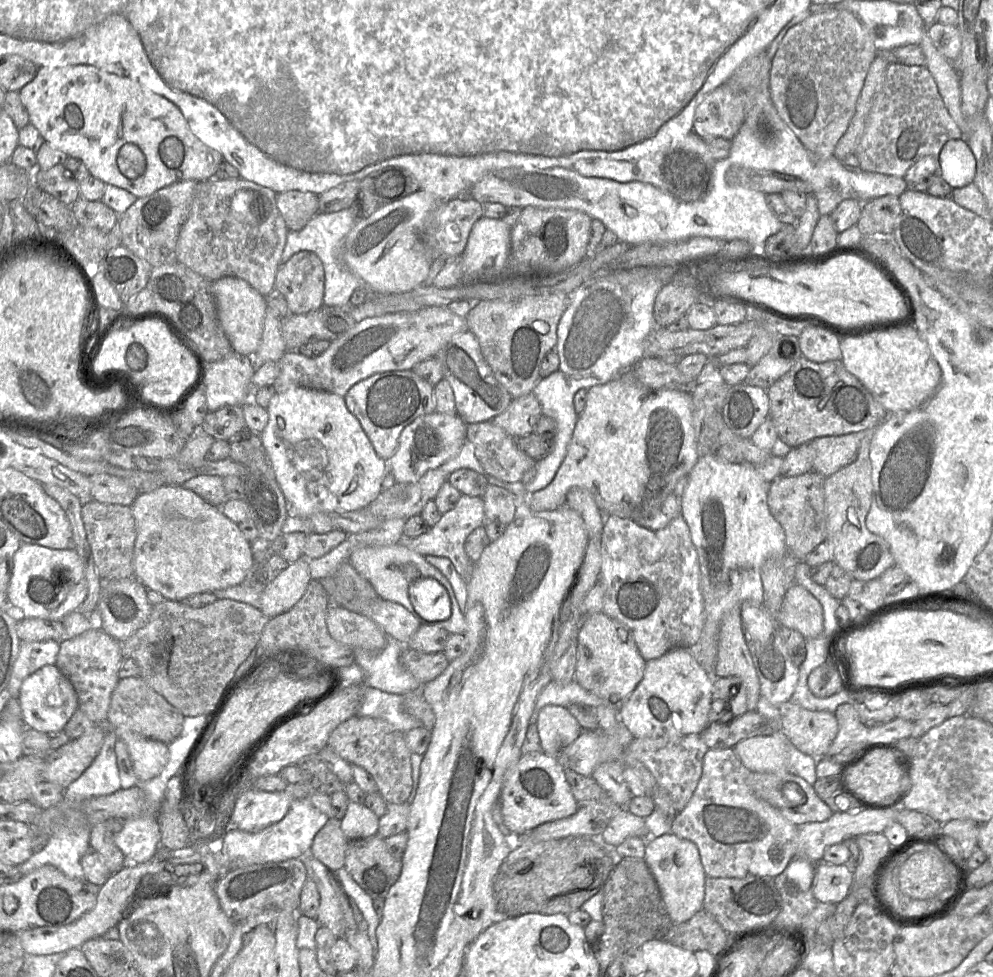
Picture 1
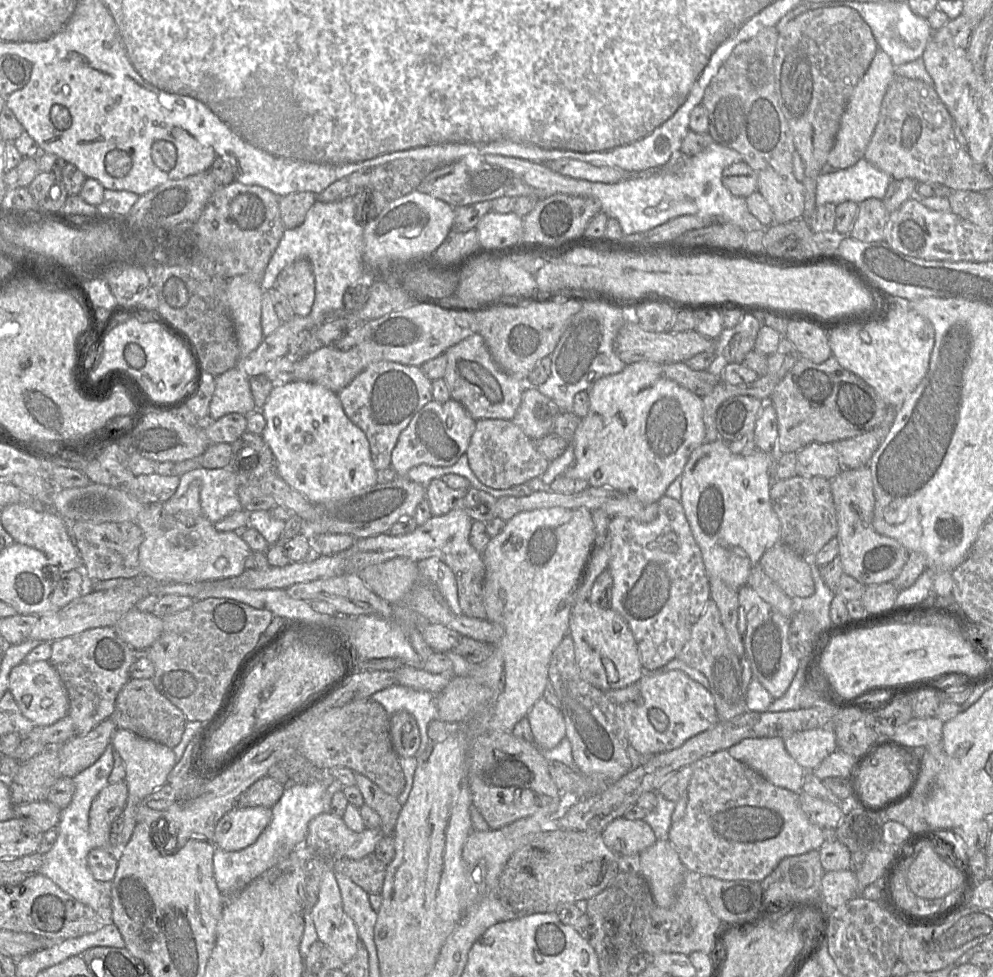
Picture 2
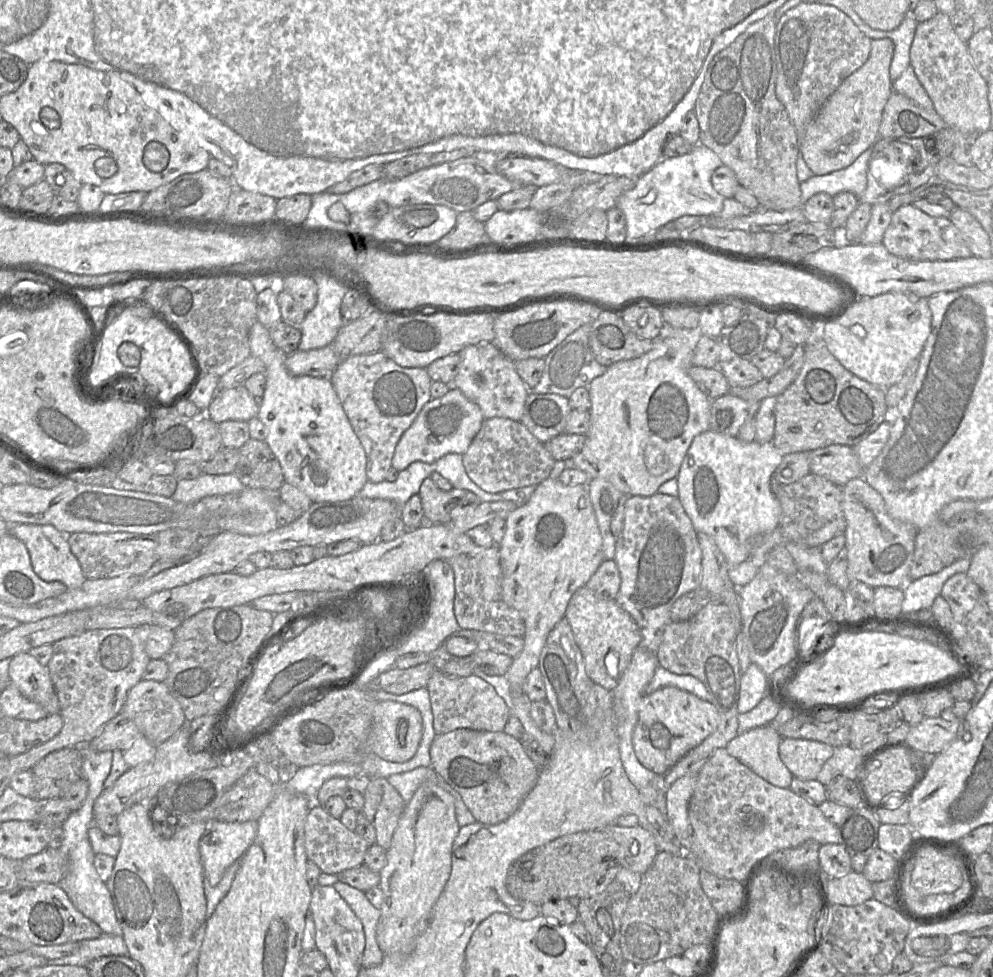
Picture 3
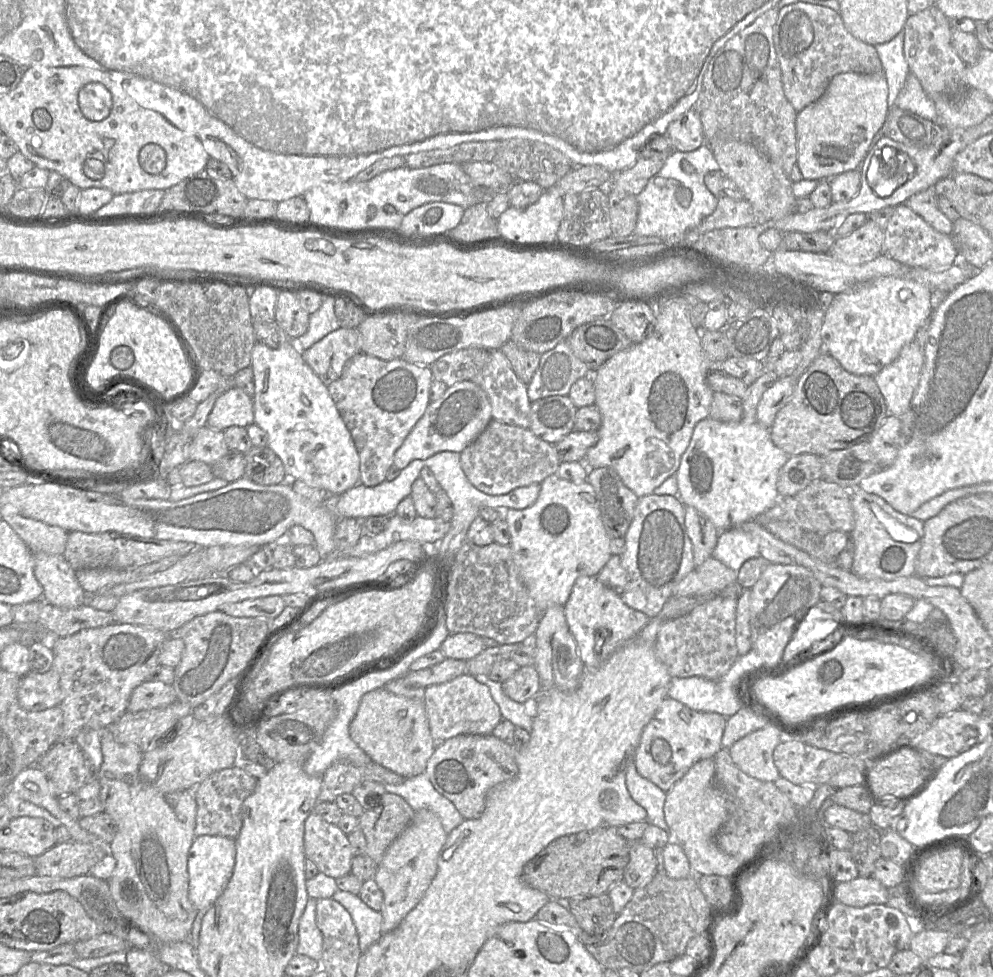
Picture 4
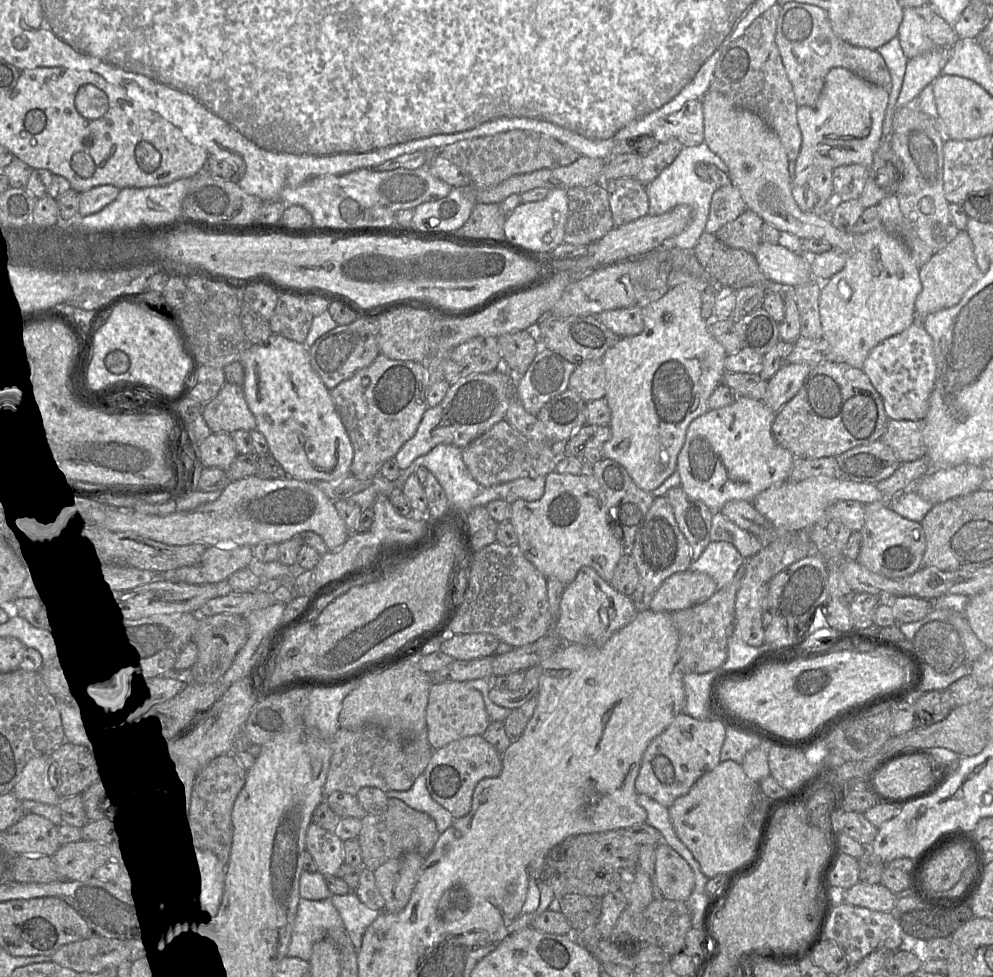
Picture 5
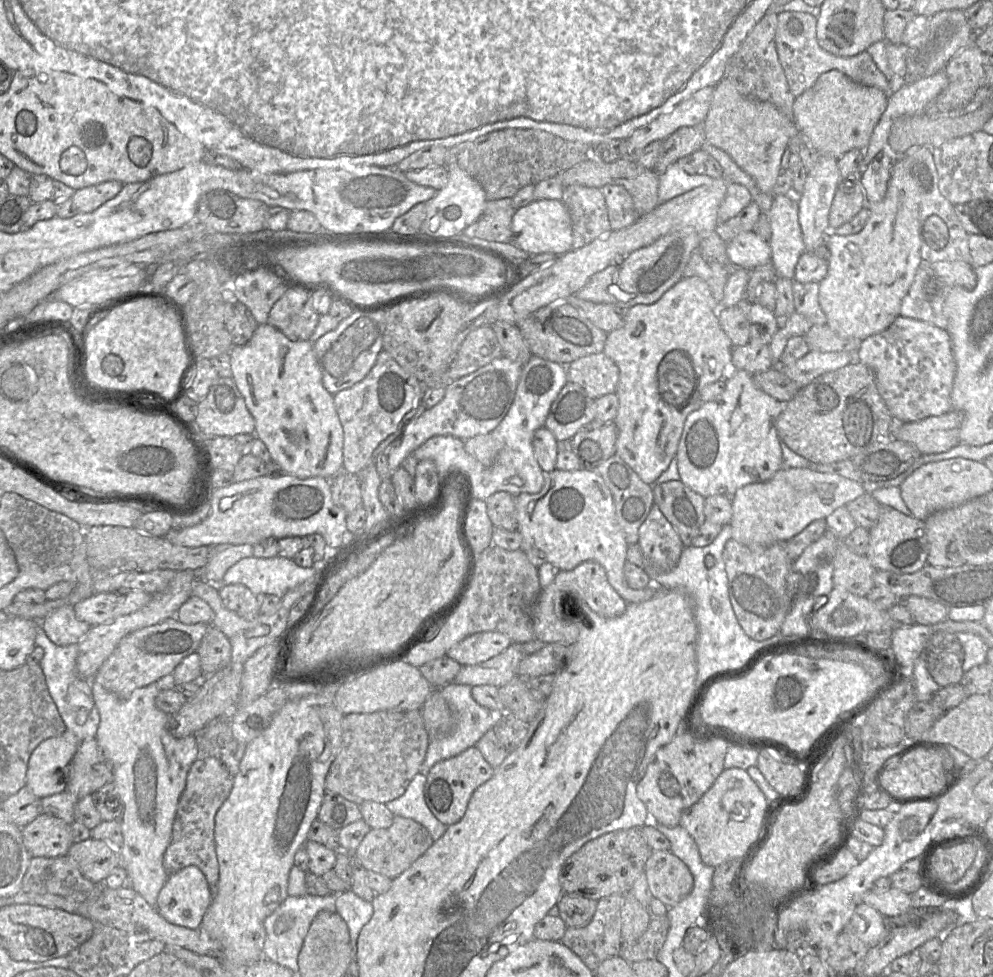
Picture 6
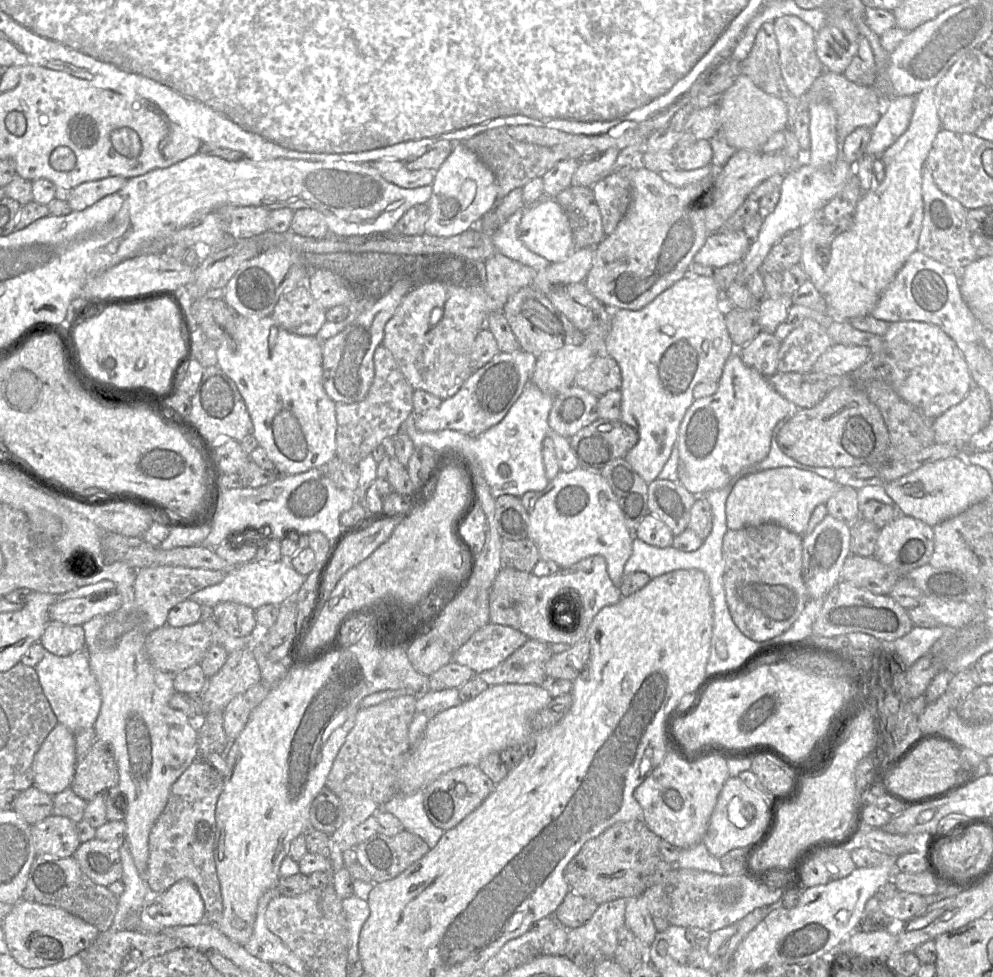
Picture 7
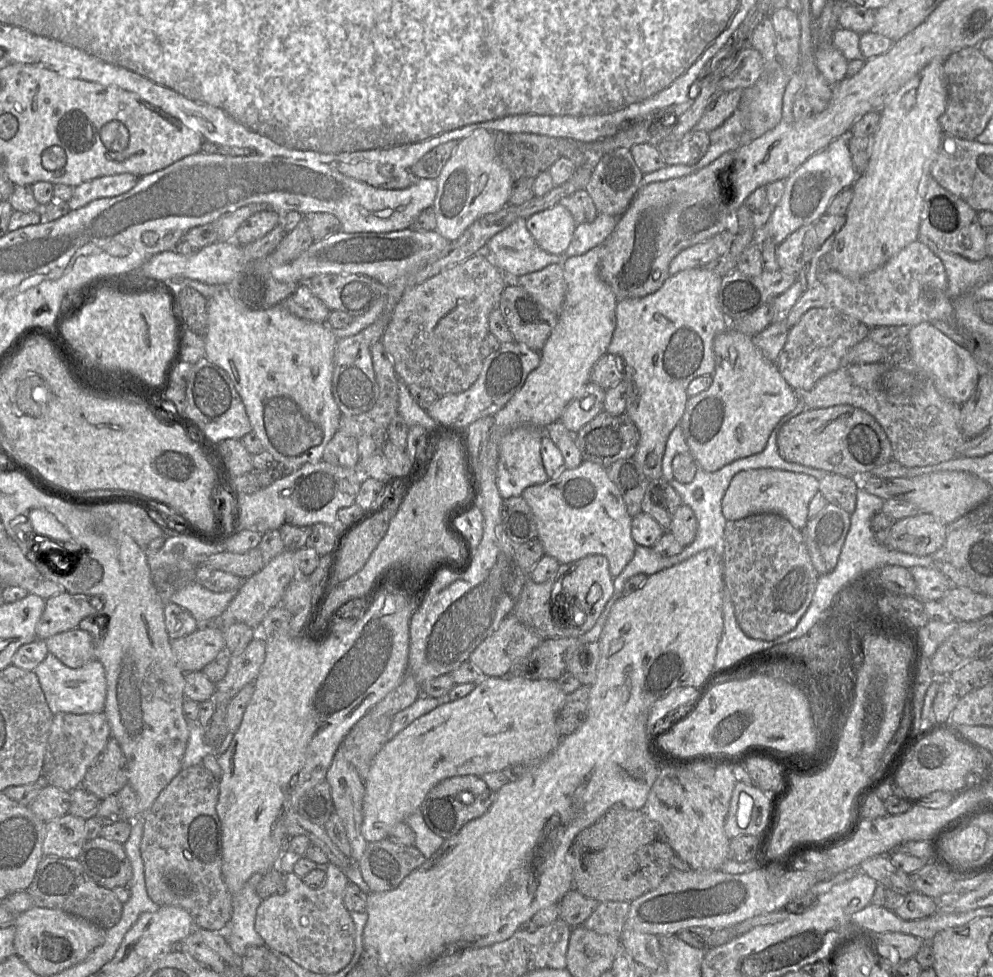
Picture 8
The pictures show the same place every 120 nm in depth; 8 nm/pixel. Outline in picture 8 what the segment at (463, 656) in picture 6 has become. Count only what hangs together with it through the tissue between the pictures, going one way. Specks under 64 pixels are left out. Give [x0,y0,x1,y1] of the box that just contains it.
[469,614,542,677]

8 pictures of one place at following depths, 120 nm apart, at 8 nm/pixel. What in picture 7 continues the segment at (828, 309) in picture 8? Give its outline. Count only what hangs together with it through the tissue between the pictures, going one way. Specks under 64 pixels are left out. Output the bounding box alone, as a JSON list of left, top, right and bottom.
[777,318,832,373]

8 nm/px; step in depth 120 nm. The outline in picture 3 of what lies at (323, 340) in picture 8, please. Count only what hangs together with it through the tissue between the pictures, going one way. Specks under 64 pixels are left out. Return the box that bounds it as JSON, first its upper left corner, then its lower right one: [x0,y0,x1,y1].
[250,320,368,502]

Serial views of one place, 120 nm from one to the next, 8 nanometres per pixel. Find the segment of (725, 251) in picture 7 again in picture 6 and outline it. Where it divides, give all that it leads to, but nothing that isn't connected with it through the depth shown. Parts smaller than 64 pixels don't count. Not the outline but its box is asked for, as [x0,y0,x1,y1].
[727,232,771,270]

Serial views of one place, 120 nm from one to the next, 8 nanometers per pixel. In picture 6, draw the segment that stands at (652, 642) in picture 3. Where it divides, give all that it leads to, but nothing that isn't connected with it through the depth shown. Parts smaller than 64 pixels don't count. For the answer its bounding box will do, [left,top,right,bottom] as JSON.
[638,505,684,570]

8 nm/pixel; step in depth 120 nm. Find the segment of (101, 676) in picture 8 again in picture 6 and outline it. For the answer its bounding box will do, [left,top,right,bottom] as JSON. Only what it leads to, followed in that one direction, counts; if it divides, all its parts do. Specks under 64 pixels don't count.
[35,623,100,742]

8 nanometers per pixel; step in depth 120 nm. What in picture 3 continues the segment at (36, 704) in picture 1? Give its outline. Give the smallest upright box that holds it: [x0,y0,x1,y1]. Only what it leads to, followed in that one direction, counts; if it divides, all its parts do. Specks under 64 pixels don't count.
[8,652,59,714]

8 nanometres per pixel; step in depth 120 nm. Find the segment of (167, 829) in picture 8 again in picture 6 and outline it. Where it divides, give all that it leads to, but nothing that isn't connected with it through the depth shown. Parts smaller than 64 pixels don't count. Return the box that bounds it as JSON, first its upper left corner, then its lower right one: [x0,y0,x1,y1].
[163,756,234,897]

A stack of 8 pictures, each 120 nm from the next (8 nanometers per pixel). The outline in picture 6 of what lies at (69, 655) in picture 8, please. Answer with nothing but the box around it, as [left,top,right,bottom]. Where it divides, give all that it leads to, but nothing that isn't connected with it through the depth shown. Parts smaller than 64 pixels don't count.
[40,605,90,646]

